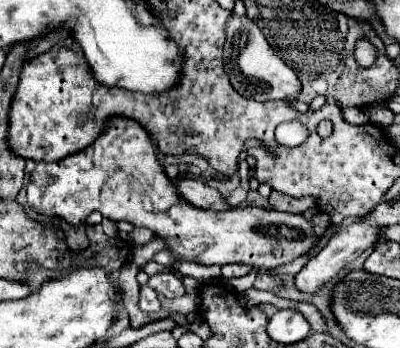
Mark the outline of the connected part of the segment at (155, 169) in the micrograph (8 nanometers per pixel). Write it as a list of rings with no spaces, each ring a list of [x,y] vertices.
[[[120,116],[112,118],[106,130],[98,136],[98,140],[92,146],[84,148],[82,152],[66,156],[56,164],[36,164],[28,184],[28,204],[38,214],[64,218],[74,228],[82,226],[88,214],[94,210],[98,210],[104,218],[114,222],[126,220],[134,226],[150,228],[154,236],[164,240],[166,248],[174,256],[182,260],[206,264],[206,266],[210,264],[224,266],[234,262],[234,264],[248,264],[252,268],[274,270],[302,256],[316,242],[312,224],[302,214],[288,214],[288,212],[276,212],[276,210],[262,210],[262,208],[234,208],[226,212],[212,212],[212,210],[202,210],[184,202],[176,186],[166,176],[164,166],[158,162],[158,156],[148,132],[138,122],[120,118]]]

